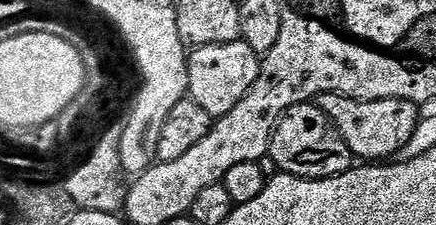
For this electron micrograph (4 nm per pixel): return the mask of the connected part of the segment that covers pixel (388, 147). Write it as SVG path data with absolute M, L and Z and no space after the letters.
M329 92L319 96L316 103L324 110L324 114L328 114L336 130L340 130L340 138L348 142L348 150L352 150L354 157L362 162L386 162L397 157L402 148L408 146L408 138L412 138L412 130L416 130L420 119L419 105L407 100L353 100L341 96L339 92Z

